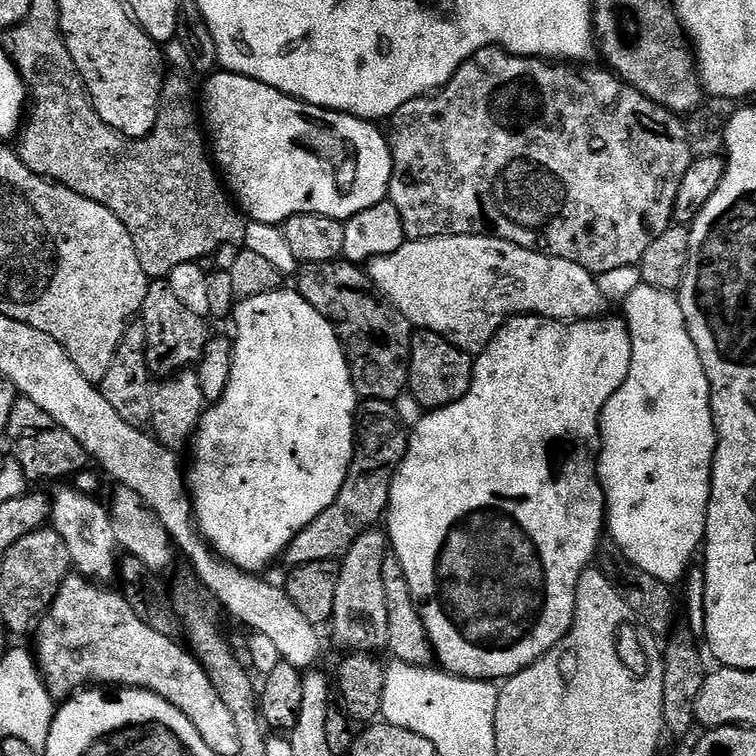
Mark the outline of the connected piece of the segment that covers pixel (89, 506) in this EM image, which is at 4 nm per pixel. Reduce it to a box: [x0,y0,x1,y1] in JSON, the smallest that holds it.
[50,486,118,582]

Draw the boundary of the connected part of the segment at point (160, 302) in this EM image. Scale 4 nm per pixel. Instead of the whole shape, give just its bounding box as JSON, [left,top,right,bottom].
[142,278,210,378]

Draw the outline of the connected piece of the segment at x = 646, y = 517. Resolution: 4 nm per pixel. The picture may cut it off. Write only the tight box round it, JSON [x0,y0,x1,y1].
[598,283,716,586]

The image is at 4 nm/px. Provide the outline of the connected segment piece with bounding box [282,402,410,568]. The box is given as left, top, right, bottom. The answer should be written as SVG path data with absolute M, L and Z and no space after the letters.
M368 402L363 405L356 430L357 449L352 453L352 465L348 467L348 477L338 498L293 538L284 551L283 563L297 568L310 562L339 561L360 535L381 523L388 510L392 480L408 449L409 435L409 429L401 424L391 403Z

